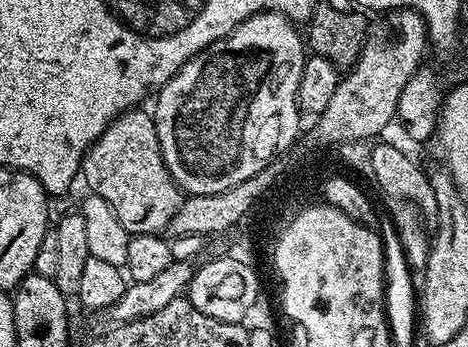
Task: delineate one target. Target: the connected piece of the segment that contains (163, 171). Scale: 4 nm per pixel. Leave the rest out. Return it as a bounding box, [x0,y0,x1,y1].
[80,109,183,235]

